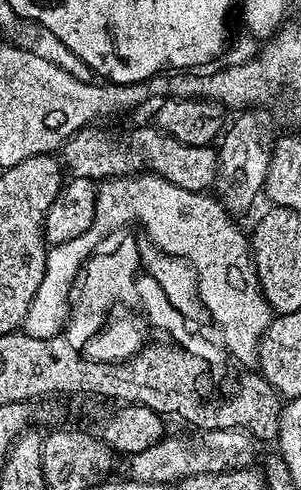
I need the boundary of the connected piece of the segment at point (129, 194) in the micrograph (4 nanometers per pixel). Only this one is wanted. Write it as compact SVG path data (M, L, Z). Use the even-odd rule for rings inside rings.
M150 172L101 180L95 190L93 225L71 241L53 244L47 250L43 280L29 306L23 332L36 338L59 336L69 316L68 291L86 260L111 233L121 232L134 221L143 220L153 246L192 265L198 278L198 298L202 300L205 314L214 318L225 350L240 362L248 363L244 365L253 364L258 343L270 324L272 310L258 283L247 232L234 224L235 216L211 195L180 189L180 185L172 185Z

